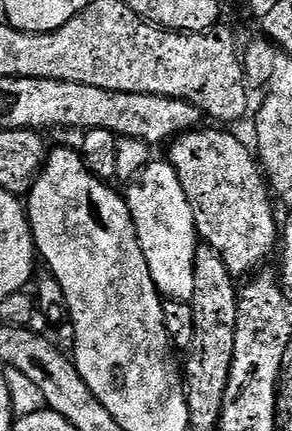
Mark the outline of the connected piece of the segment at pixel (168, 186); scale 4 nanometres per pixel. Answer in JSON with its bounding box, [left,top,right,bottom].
[127,161,199,304]

